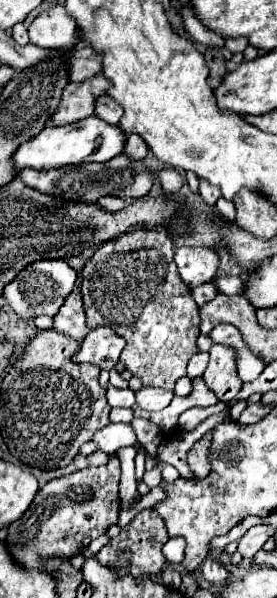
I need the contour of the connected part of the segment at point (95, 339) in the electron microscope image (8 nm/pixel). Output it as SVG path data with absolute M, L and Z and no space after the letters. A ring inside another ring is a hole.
M109 326L95 328L83 340L81 350L73 356L73 362L77 362L77 364L89 362L99 368L111 370L119 362L119 354L123 352L123 348L125 348L125 340L121 340L117 334L113 334L113 330L109 330Z

